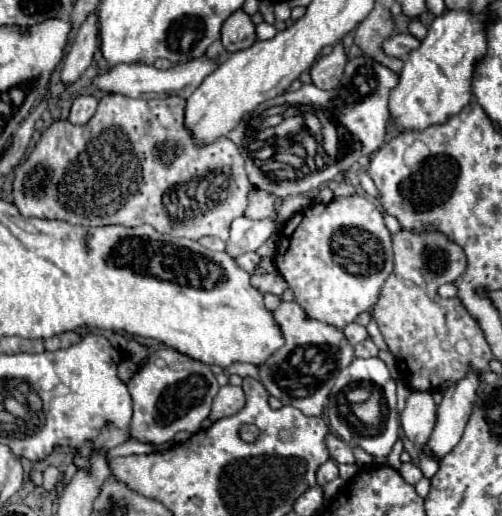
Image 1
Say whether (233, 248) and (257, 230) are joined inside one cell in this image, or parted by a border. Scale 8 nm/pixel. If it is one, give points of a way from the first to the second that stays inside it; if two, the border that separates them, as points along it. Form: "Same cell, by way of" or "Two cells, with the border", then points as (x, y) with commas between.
Same cell, by way of (245, 246)

